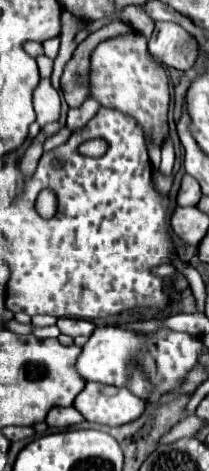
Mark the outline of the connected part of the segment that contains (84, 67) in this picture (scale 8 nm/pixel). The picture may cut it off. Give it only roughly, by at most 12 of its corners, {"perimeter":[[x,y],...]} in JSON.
{"perimeter":[[112,22],[82,40],[60,78],[64,100],[78,108],[88,98],[90,52],[100,40],[128,32]]}

